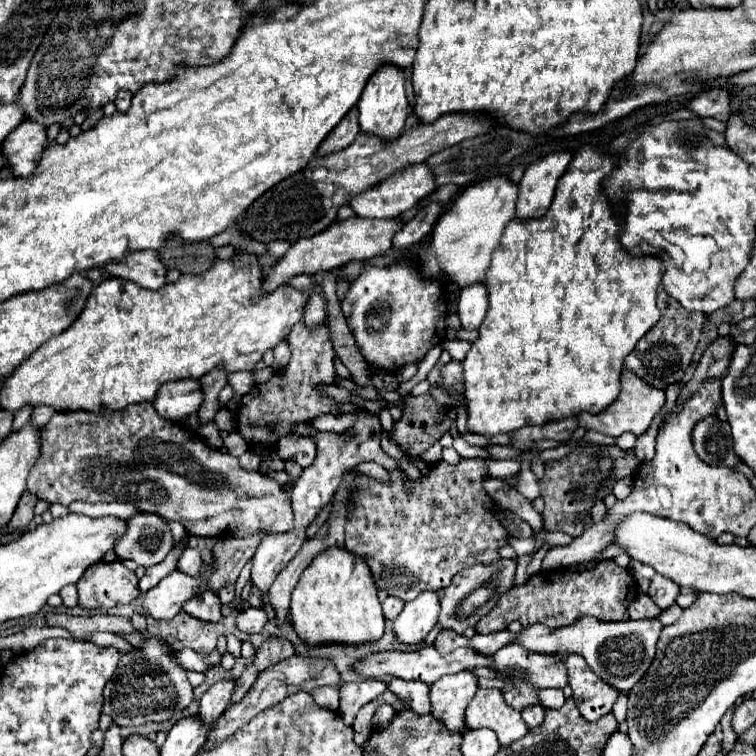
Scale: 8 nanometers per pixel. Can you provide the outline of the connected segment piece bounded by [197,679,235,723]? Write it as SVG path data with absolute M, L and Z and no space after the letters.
M221 681L221 683L215 683L199 701L199 719L203 719L203 723L211 723L215 721L229 705L229 699L231 699L231 693L233 693L233 687L235 687L235 681Z

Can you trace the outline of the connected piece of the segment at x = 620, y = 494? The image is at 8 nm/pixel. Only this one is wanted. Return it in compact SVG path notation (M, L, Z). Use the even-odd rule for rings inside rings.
M621 479L619 483L615 483L613 487L613 495L621 501L623 497L627 497L631 493L631 487L633 487L633 479Z

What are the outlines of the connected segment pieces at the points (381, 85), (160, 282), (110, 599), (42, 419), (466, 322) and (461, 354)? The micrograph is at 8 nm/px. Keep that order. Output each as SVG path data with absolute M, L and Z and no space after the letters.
M385 65L379 71L375 71L375 75L371 75L361 93L357 111L359 111L361 133L377 135L383 141L395 141L403 133L405 119L409 117L409 103L405 95L405 73L391 65Z
M137 251L121 259L121 263L109 263L105 271L113 277L121 277L143 285L147 289L159 289L167 283L167 267L163 265L157 251Z
M121 561L95 563L77 583L79 607L83 609L109 609L129 605L139 595L135 573Z
M46 405L35 407L30 422L33 426L41 428L41 426L45 425L45 423L47 423L55 413L56 412L52 407Z
M483 283L465 287L461 291L459 297L459 305L457 305L457 315L461 319L461 327L463 329L479 329L479 325L485 319L487 313L487 289Z
M445 339L445 343L441 345L445 351L449 351L449 355L455 359L455 361L463 361L471 343L467 341L457 341L457 339Z

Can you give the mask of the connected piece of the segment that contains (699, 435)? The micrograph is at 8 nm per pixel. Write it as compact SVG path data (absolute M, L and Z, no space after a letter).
M707 415L707 419L699 419L699 423L695 423L691 439L695 453L707 465L735 467L739 463L733 451L731 427L727 421L719 421L715 415Z

